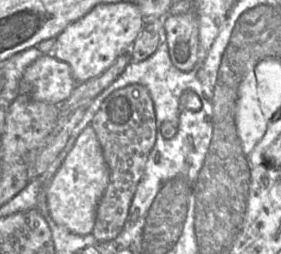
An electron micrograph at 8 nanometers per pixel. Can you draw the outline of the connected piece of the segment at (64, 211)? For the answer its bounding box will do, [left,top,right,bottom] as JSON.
[47,126,109,235]

